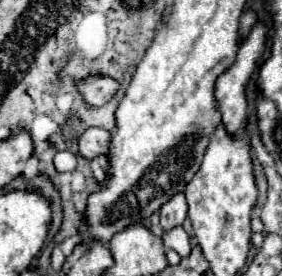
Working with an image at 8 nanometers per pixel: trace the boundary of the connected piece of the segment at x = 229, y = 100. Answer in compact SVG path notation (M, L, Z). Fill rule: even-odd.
M254 25L250 37L246 39L246 43L238 49L238 57L234 61L234 65L230 65L230 69L226 73L222 73L222 77L216 79L214 83L214 101L216 101L216 111L220 113L220 123L224 125L226 133L236 135L242 131L242 123L246 117L246 83L256 67L256 61L260 59L262 51L264 51L264 43L266 43L266 27L264 25Z

